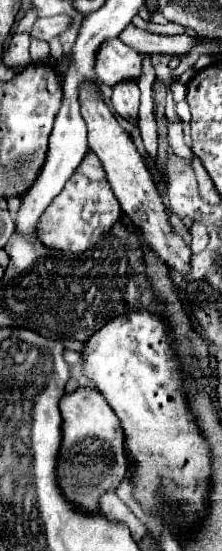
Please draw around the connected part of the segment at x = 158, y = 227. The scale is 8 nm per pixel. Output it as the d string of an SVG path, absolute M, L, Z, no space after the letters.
M81 82L79 102L81 102L81 114L89 128L89 148L103 162L103 168L111 182L111 188L115 190L115 196L121 202L121 210L125 214L129 214L131 222L141 228L143 238L147 240L151 250L155 250L155 254L159 254L159 258L163 262L169 262L169 266L173 266L179 272L187 272L191 248L185 246L183 240L173 232L173 228L169 224L167 208L163 204L161 194L157 192L157 186L155 186L155 178L149 172L141 154L137 154L137 148L135 148L131 136L121 128L121 124L113 116L111 108L101 100L99 84L97 82Z

